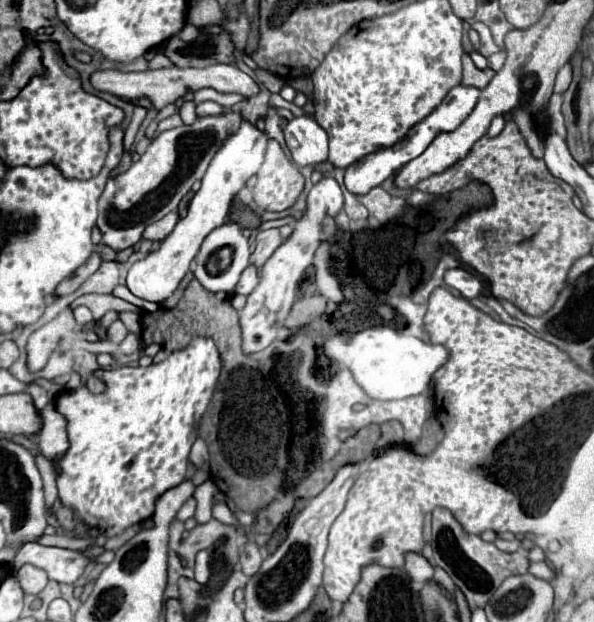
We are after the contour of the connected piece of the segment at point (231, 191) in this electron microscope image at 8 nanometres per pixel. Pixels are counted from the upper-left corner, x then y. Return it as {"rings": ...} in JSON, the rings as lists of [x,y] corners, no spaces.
{"rings":[[[242,120],[238,132],[230,134],[224,140],[224,144],[220,146],[220,150],[212,158],[212,162],[210,162],[210,166],[202,178],[200,190],[194,194],[194,198],[188,204],[188,214],[178,220],[174,230],[160,242],[158,250],[150,252],[144,260],[136,262],[130,268],[126,286],[130,288],[132,294],[136,294],[138,298],[150,300],[150,302],[158,302],[158,304],[174,294],[174,290],[178,288],[178,284],[182,282],[186,272],[190,270],[190,262],[198,254],[202,240],[214,228],[224,224],[228,210],[230,210],[230,204],[236,198],[238,190],[248,182],[250,176],[254,176],[254,172],[264,162],[266,142],[268,142],[266,132],[258,130],[248,120]]]}

